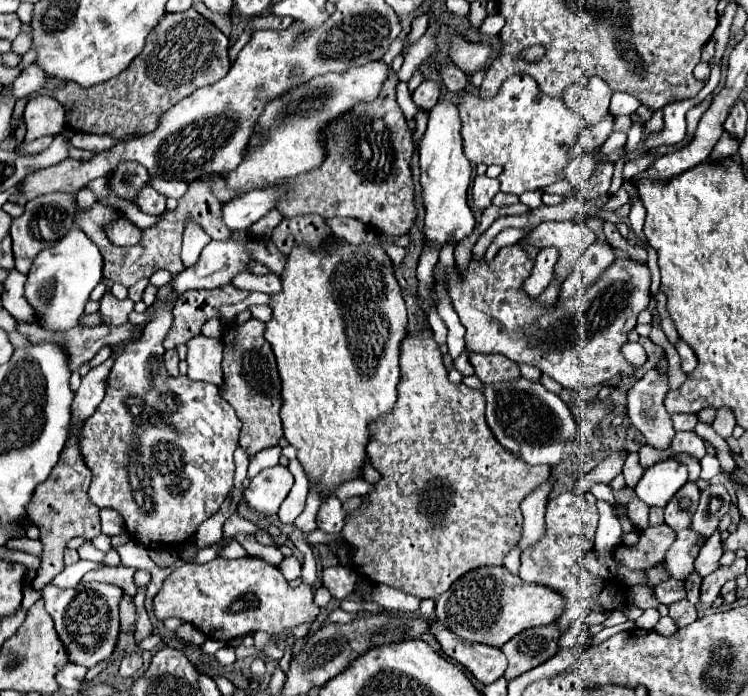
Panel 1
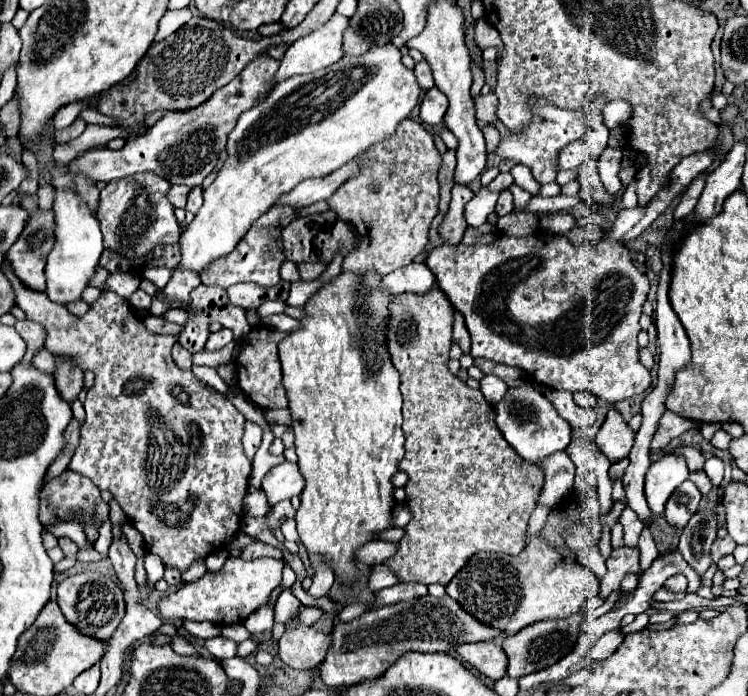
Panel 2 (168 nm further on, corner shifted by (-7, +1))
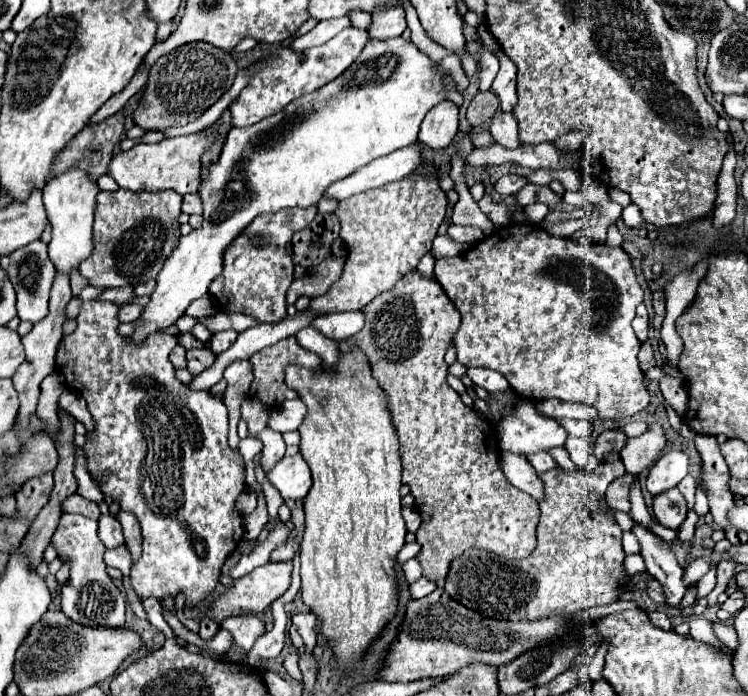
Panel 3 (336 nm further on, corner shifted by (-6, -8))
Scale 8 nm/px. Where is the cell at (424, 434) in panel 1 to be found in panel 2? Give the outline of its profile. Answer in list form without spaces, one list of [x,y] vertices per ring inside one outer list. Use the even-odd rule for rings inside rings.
[[[433,288],[427,296],[395,296],[387,342],[391,360],[401,374],[403,414],[407,414],[405,456],[399,462],[399,470],[409,476],[405,484],[405,502],[411,510],[411,520],[403,528],[405,536],[397,542],[397,552],[383,564],[399,582],[417,582],[425,586],[447,586],[477,552],[519,554],[525,546],[523,536],[529,516],[537,506],[545,482],[543,470],[523,460],[501,436],[495,426],[495,408],[485,400],[481,390],[469,388],[449,372],[447,360],[453,340],[453,310],[455,308],[439,288]]]

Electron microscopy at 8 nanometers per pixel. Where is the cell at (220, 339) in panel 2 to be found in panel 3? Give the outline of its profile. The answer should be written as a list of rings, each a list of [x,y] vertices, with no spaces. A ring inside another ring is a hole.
[[[226,329],[226,331],[218,331],[214,337],[212,337],[212,351],[218,355],[222,351],[226,351],[238,337],[238,331],[234,329]]]

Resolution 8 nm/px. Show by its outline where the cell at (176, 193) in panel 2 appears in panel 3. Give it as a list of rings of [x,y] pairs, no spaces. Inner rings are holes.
[[[188,193],[184,197],[184,205],[182,205],[182,211],[188,213],[188,215],[202,215],[202,201],[198,197],[198,193]]]

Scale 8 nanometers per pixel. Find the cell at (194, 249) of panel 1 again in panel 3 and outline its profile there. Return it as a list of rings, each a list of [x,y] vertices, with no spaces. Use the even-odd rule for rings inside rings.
[[[84,301],[80,307],[80,313],[76,317],[76,331],[72,335],[66,335],[60,341],[58,347],[58,355],[56,355],[56,367],[62,371],[62,375],[66,377],[66,385],[70,387],[78,387],[82,397],[88,403],[88,411],[92,413],[94,421],[96,421],[96,431],[94,435],[88,435],[86,445],[82,447],[88,455],[88,471],[90,475],[98,481],[100,489],[108,495],[112,495],[114,501],[120,501],[120,507],[124,511],[130,511],[136,515],[140,527],[142,527],[142,555],[140,559],[134,561],[132,569],[130,569],[130,581],[134,591],[138,593],[138,597],[146,599],[146,597],[156,597],[158,601],[162,601],[164,597],[172,597],[176,599],[178,593],[182,593],[186,597],[186,607],[194,607],[198,603],[202,603],[218,585],[218,577],[220,577],[220,567],[224,565],[226,557],[238,547],[238,543],[244,537],[244,529],[242,529],[242,515],[236,511],[234,501],[236,497],[244,491],[246,483],[244,483],[244,463],[238,457],[238,453],[234,453],[228,447],[228,411],[226,405],[212,397],[206,391],[190,391],[184,383],[180,383],[174,377],[174,367],[170,365],[170,351],[172,347],[178,345],[178,339],[174,335],[168,333],[156,333],[152,337],[148,337],[140,347],[130,345],[122,335],[118,335],[118,325],[120,321],[118,317],[118,305],[108,303],[108,301]]]

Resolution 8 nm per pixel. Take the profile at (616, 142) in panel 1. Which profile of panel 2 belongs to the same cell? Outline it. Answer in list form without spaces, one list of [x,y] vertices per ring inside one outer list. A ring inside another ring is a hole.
[[[608,147],[599,157],[599,176],[610,194],[617,194],[621,188],[619,171],[622,157],[608,157]]]

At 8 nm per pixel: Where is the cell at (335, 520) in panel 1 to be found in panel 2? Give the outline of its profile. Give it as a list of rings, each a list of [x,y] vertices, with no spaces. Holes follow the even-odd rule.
[[[397,504],[395,508],[393,508],[393,526],[395,526],[395,522],[397,522],[397,528],[403,528],[409,520],[411,520],[411,512],[409,512],[409,508],[405,506],[405,504]]]

